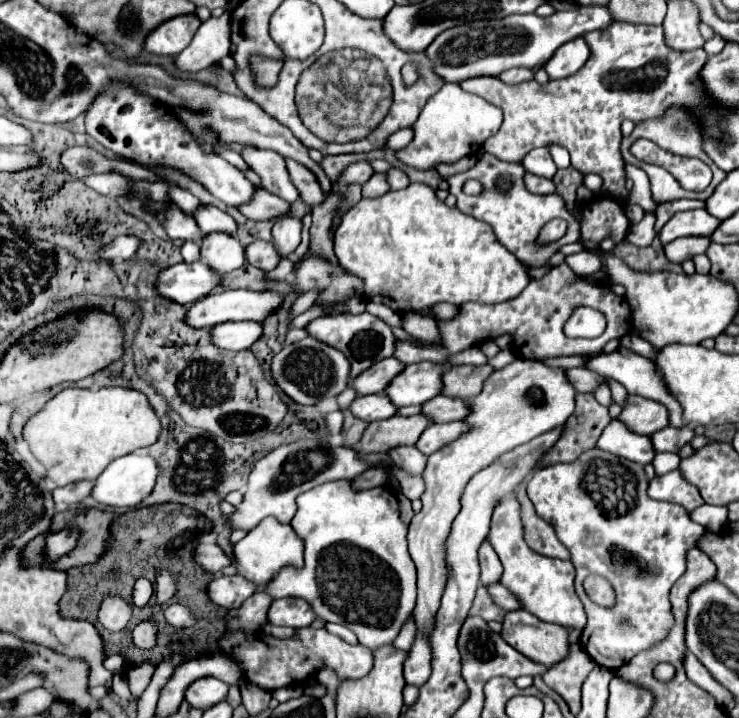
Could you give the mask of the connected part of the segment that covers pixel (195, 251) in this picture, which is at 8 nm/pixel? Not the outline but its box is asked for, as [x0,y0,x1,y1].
[181,242,199,262]

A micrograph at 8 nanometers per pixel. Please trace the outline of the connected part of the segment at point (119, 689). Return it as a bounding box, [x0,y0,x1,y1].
[112,674,132,698]

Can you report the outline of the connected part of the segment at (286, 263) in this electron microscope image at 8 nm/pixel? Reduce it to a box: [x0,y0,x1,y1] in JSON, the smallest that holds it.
[269,258,293,280]

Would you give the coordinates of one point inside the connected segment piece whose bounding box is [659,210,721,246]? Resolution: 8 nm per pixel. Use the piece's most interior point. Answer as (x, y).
(695, 222)

